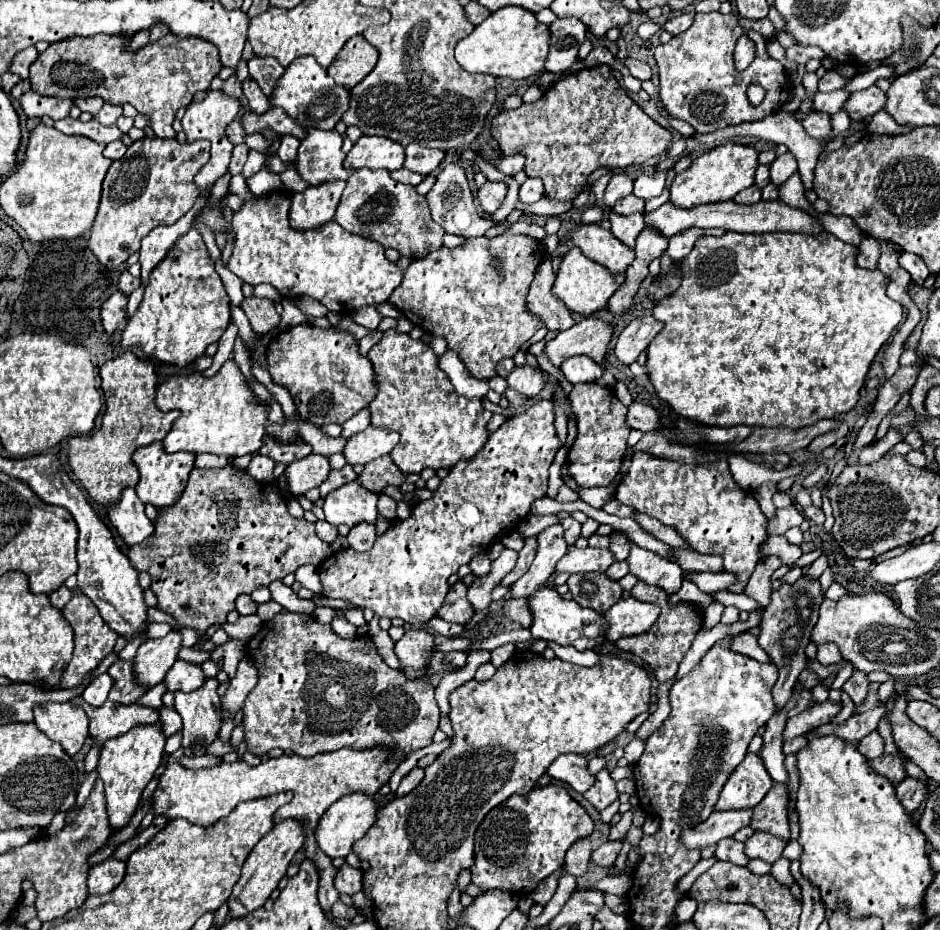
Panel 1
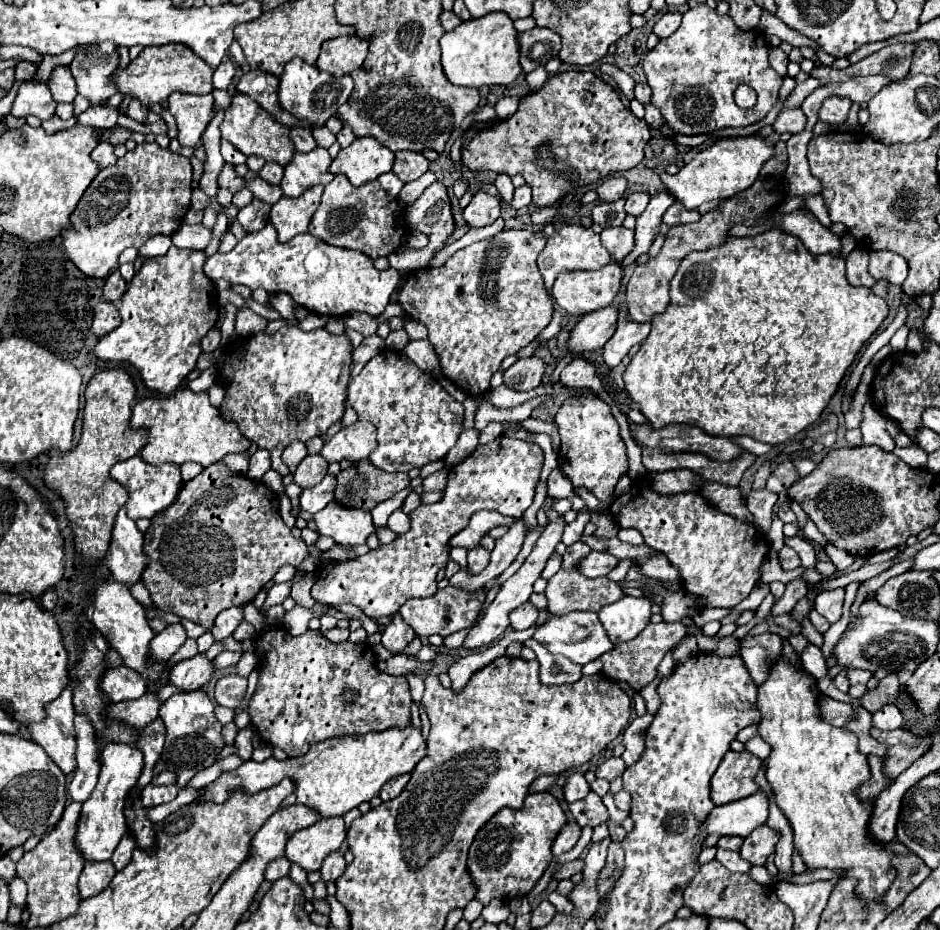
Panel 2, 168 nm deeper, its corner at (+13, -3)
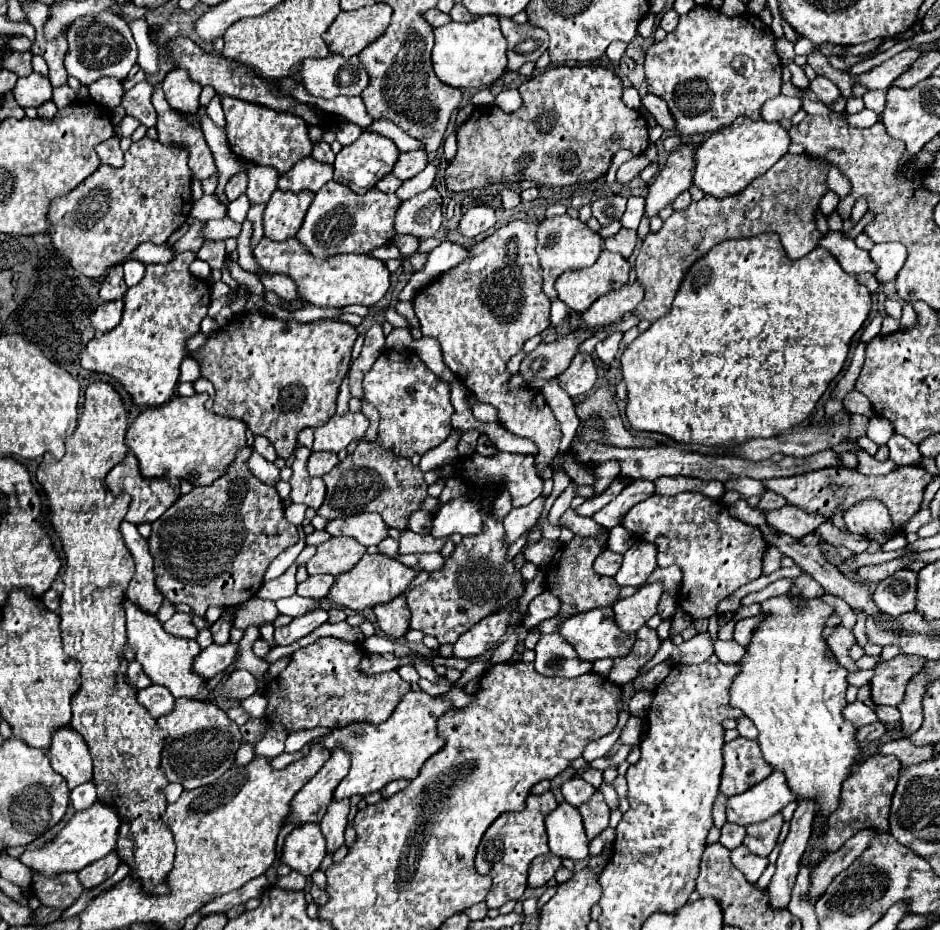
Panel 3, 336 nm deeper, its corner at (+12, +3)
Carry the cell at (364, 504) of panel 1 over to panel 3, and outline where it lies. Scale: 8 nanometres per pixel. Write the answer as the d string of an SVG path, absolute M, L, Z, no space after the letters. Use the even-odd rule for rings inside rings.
M363 512L343 520L329 520L325 528L331 536L351 536L363 546L377 546L387 536L387 524L379 514Z

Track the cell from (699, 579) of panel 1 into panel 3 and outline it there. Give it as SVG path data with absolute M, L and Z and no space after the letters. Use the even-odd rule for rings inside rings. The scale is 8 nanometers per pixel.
M637 540L625 554L615 580L623 586L643 586L649 574L657 568L657 546Z

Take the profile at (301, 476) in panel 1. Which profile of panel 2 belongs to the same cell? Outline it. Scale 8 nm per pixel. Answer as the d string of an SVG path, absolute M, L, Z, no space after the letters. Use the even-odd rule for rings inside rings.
M308 454L300 462L298 470L294 472L294 482L300 488L308 488L308 486L314 486L314 484L322 482L326 472L328 472L328 462L320 454Z

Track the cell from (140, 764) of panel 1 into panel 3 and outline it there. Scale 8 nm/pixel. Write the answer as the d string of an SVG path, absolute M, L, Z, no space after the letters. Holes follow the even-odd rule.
M97 800L91 808L87 808L83 812L75 812L75 816L57 834L53 844L49 844L47 848L39 848L39 850L25 850L19 856L19 860L25 866L29 866L45 876L55 876L61 872L79 872L87 864L93 864L95 860L99 860L115 850L119 826L121 826L121 820L119 820L119 812L115 812L115 804Z

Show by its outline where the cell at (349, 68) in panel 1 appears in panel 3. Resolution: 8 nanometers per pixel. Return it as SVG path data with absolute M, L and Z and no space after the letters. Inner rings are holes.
M371 4L353 12L341 12L331 28L323 34L331 54L351 58L379 38L391 20L387 4Z

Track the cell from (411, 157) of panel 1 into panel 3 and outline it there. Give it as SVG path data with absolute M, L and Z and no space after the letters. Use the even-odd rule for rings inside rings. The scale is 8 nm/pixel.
M423 150L403 152L397 158L397 164L393 168L393 174L399 180L409 180L409 178L417 176L425 166L427 166L427 152L423 152Z

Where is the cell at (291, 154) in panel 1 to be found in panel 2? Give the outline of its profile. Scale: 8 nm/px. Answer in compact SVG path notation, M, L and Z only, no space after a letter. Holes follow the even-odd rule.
M266 162L266 164L264 164L264 168L262 168L258 174L260 174L260 178L262 178L262 180L266 180L268 184L278 186L278 184L280 184L280 180L282 180L284 168L282 168L282 166L278 166L276 162Z

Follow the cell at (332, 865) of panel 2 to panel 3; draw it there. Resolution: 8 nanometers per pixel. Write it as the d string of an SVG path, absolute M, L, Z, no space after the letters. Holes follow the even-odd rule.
M349 800L329 804L327 814L321 820L321 830L327 840L327 854L335 854L343 846L347 814L349 814Z

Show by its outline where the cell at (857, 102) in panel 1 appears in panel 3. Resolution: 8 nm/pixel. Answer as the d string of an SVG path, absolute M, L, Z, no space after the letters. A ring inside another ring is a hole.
M817 76L817 78L809 84L809 88L819 96L819 100L821 100L823 104L833 104L837 98L841 98L839 88L837 88L831 80L827 80L827 78L823 78L823 76Z

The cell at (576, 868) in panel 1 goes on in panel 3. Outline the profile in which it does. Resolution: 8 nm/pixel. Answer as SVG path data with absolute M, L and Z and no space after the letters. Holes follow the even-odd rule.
M561 802L545 820L549 848L555 856L583 860L589 854L589 840L575 806Z

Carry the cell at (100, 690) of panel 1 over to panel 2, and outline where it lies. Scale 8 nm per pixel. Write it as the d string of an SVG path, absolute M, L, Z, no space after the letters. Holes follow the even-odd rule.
M76 716L74 718L76 724L76 732L78 732L78 750L76 750L76 760L78 760L78 768L74 772L74 778L68 786L70 798L74 802L86 802L96 786L98 780L98 772L100 772L100 762L96 756L96 734L94 728L90 726L90 720Z

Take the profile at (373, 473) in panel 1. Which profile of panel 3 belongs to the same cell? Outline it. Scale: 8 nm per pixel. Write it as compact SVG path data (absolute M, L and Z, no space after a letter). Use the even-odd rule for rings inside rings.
M365 440L357 444L355 452L347 454L343 462L339 462L329 474L325 474L323 480L327 484L327 496L317 514L327 520L359 512L377 512L389 526L405 530L409 514L417 510L421 500L427 496L423 474L417 466L411 464L409 458L397 458L375 442Z

